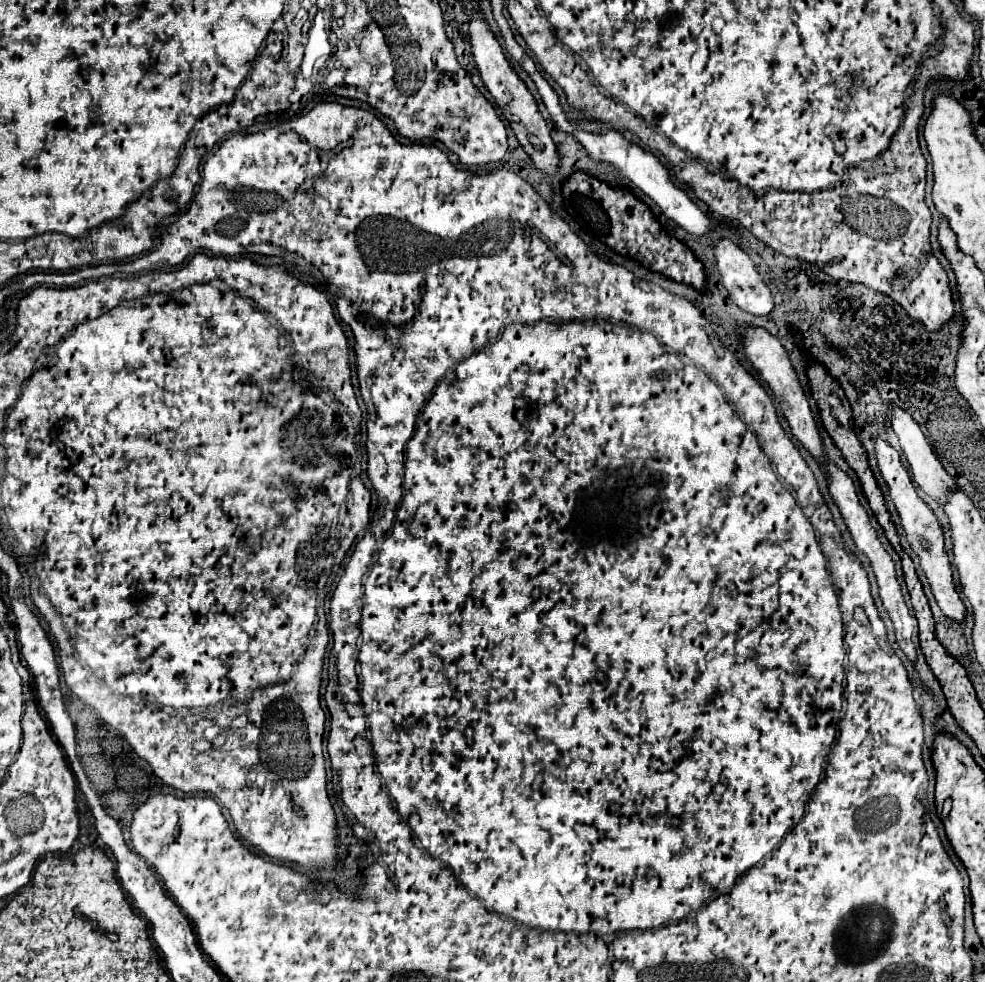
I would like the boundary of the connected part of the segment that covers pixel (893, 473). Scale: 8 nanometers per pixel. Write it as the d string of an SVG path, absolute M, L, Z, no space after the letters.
M875 437L875 451L877 451L877 465L879 465L879 471L889 487L889 495L899 511L899 517L901 517L901 525L907 533L907 539L909 539L909 545L913 547L913 551L919 555L919 563L931 583L931 589L933 589L933 595L937 599L937 605L941 607L941 611L945 613L945 617L957 621L959 625L965 623L965 617L967 617L967 607L963 605L963 601L959 599L957 595L957 589L955 589L955 583L953 583L953 571L951 571L951 563L949 563L949 555L945 551L945 535L943 535L943 529L935 517L935 513L929 509L929 505L919 499L915 487L913 487L913 481L909 477L909 471L903 467L901 463L901 457L899 453L881 437Z

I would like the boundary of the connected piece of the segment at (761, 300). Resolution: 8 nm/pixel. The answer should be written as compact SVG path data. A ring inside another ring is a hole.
M721 239L715 245L715 259L725 289L743 311L753 315L769 315L773 311L771 291L741 247L729 239Z

